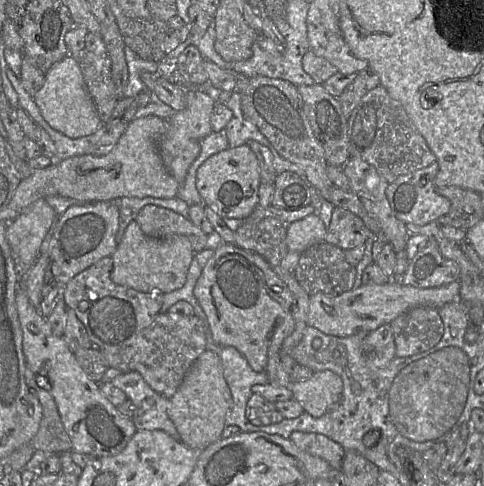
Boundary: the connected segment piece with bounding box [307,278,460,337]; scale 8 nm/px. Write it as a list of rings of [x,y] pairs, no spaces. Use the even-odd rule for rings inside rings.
[[[390,278],[382,284],[362,284],[338,296],[323,293],[310,295],[307,326],[318,329],[326,335],[348,337],[358,332],[371,332],[384,324],[390,324],[396,317],[418,306],[440,308],[459,298],[460,283],[454,281],[435,288],[406,286]]]

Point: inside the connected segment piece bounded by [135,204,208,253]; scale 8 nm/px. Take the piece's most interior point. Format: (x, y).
(155, 221)

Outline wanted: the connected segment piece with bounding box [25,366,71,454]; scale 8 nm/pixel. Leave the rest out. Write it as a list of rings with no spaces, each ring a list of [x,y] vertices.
[[[26,366],[25,381],[42,406],[42,418],[39,429],[31,441],[32,447],[34,450],[54,454],[71,451],[71,440],[64,429],[56,402],[50,391],[39,387],[28,366]]]

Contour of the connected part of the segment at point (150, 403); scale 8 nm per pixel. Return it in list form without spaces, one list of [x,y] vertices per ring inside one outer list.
[[[136,371],[121,373],[110,381],[123,391],[135,406],[131,418],[137,430],[161,430],[179,441],[175,425],[168,417],[170,399],[156,393]]]

